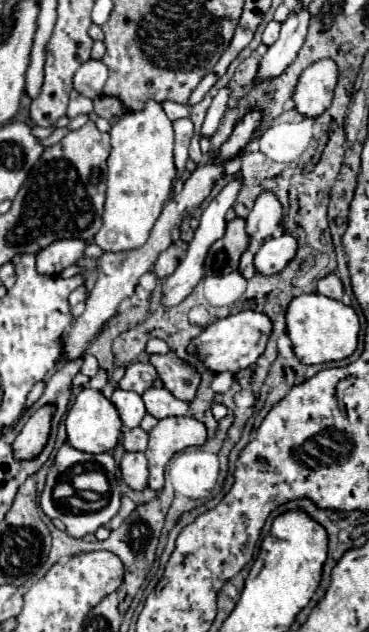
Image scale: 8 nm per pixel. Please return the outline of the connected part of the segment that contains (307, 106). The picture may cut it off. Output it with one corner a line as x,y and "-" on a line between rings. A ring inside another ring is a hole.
324,58
310,64
300,74
298,84
294,88
292,94
294,108
306,118
320,116
332,102
336,80
338,80
338,68
334,60

